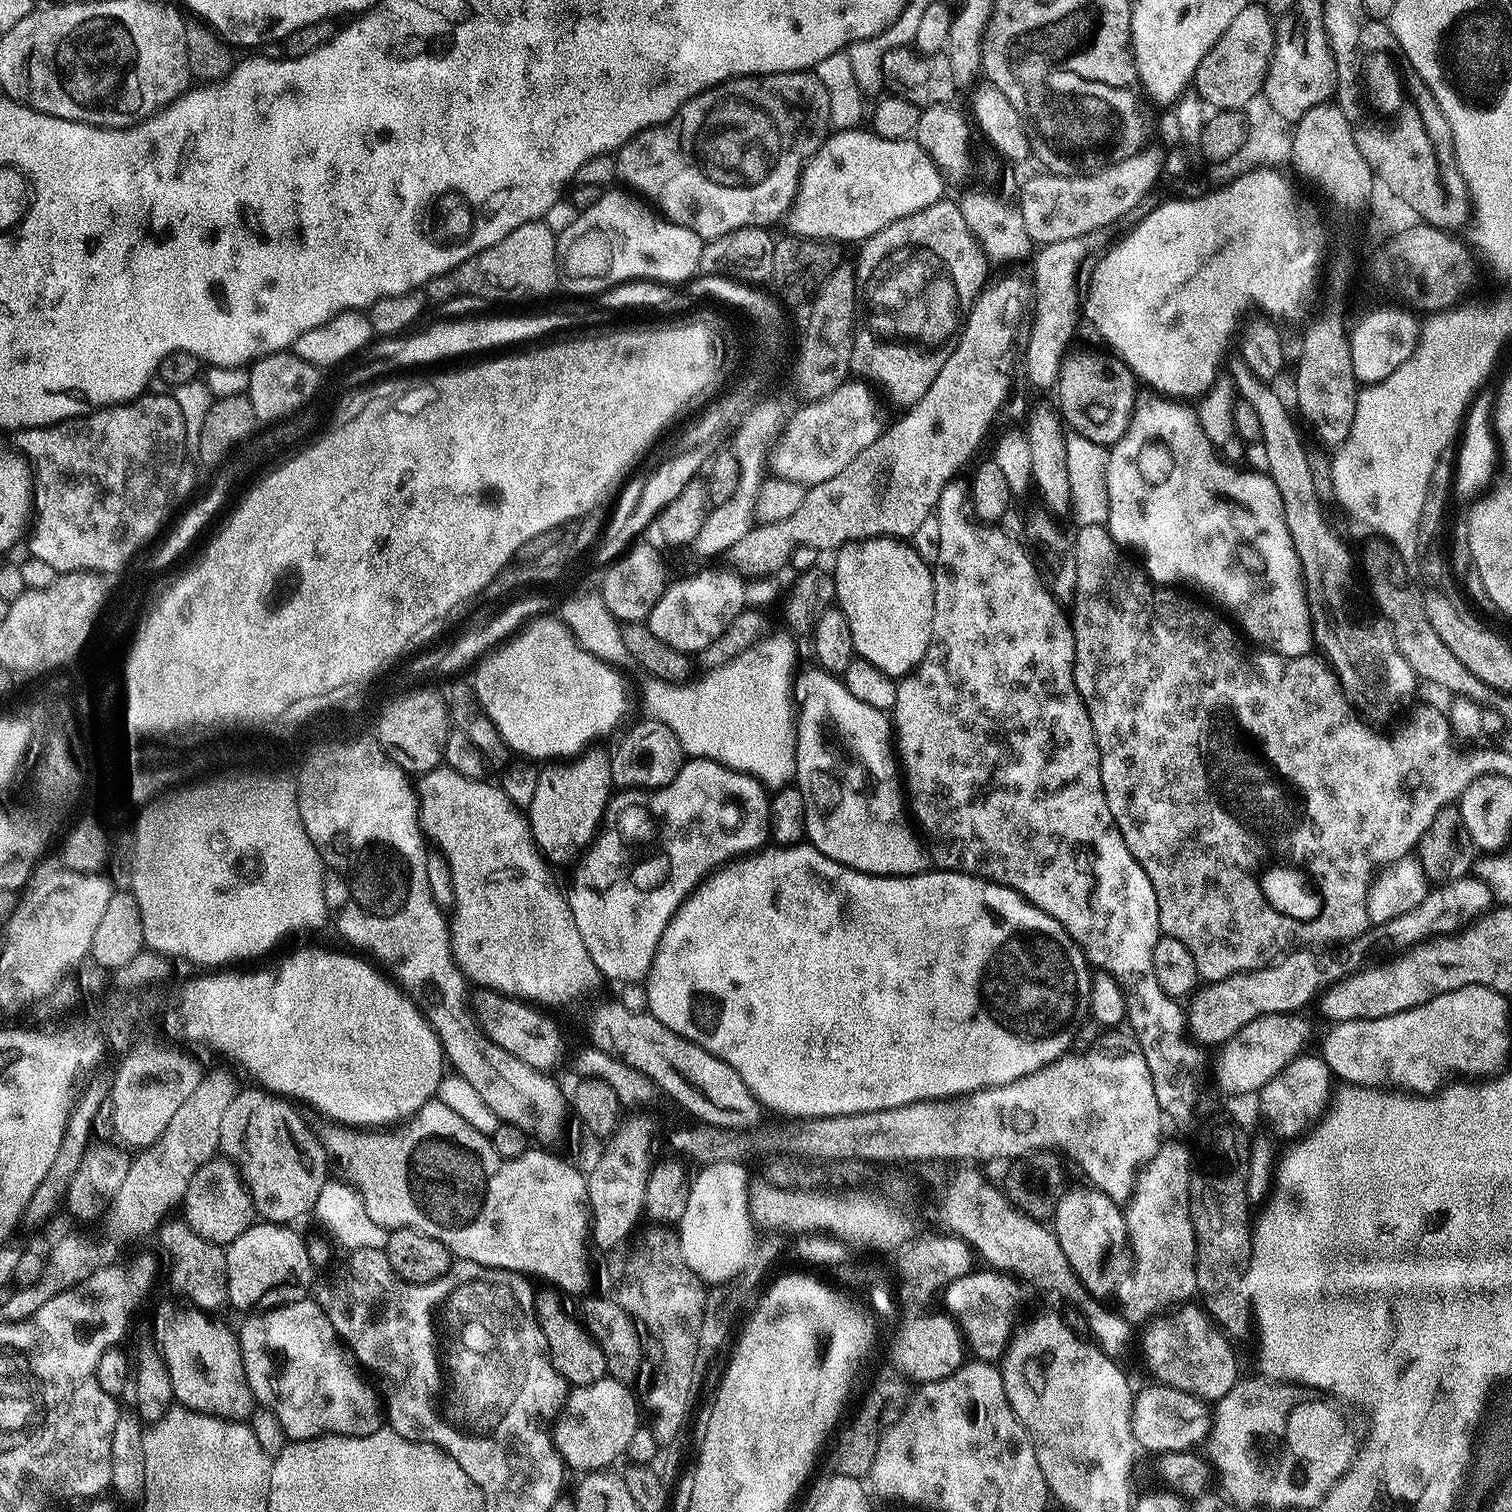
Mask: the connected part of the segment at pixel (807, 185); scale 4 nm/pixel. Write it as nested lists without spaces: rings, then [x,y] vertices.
[[[859,127],[833,131],[824,145],[804,165],[796,198],[786,217],[786,224],[792,227],[790,232],[793,237],[863,242],[886,226],[898,222],[898,218],[906,218],[910,214],[918,214],[918,210],[926,210],[926,206],[938,202],[945,195],[945,177],[915,139],[887,140],[871,130],[860,131]]]

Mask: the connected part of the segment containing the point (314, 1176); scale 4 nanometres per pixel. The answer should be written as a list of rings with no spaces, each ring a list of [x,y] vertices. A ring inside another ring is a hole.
[[[259,1086],[241,1087],[234,1102],[230,1102],[220,1127],[220,1152],[231,1160],[240,1170],[244,1187],[252,1196],[252,1204],[265,1221],[273,1224],[291,1225],[292,1220],[304,1216],[315,1209],[318,1194],[330,1178],[330,1157],[322,1143],[321,1137],[308,1129],[308,1124],[291,1108],[287,1099],[273,1094]]]

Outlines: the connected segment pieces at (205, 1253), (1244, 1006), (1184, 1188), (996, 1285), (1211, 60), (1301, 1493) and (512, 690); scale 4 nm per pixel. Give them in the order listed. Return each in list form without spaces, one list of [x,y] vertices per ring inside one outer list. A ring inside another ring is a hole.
[[[165,1222],[158,1229],[158,1237],[162,1243],[168,1247],[172,1254],[172,1288],[180,1296],[185,1296],[185,1301],[191,1302],[193,1305],[199,1306],[201,1309],[211,1309],[211,1304],[224,1304],[228,1298],[228,1279],[226,1278],[226,1251],[221,1245],[210,1242],[206,1238],[202,1238],[198,1234],[194,1234],[194,1230],[190,1230],[190,1226],[183,1222]]]
[[[1474,874],[1437,883],[1429,887],[1426,898],[1422,898],[1422,902],[1414,906],[1414,910],[1406,910],[1406,914],[1398,914],[1398,918],[1390,922],[1375,925],[1371,929],[1372,940],[1365,939],[1365,944],[1354,949],[1349,956],[1334,957],[1325,968],[1312,953],[1315,951],[1292,950],[1283,958],[1267,964],[1265,968],[1239,972],[1197,987],[1186,1004],[1186,1031],[1201,1046],[1225,1044],[1238,1030],[1242,1030],[1242,1026],[1254,1022],[1254,1018],[1262,1018],[1266,1014],[1296,1014],[1304,1010],[1300,1008],[1306,1007],[1311,1000],[1313,1003],[1325,987],[1324,972],[1329,976],[1329,981],[1342,980],[1359,972],[1366,962],[1373,959],[1372,955],[1384,958],[1389,954],[1407,952],[1409,948],[1422,944],[1425,940],[1447,936],[1457,931],[1465,922],[1483,916],[1493,904],[1492,889],[1486,887]]]
[[[1161,1143],[1160,1149],[1150,1158],[1147,1164],[1136,1173],[1136,1185],[1132,1187],[1132,1197],[1123,1209],[1124,1221],[1128,1227],[1128,1238],[1132,1254],[1130,1275],[1120,1281],[1115,1299],[1120,1299],[1118,1312],[1133,1326],[1143,1325],[1153,1316],[1183,1305],[1197,1295],[1196,1291],[1196,1235],[1190,1214],[1188,1192],[1194,1179],[1191,1170],[1194,1156],[1188,1153],[1184,1144]]]
[[[973,1270],[950,1281],[947,1288],[943,1289],[942,1297],[944,1296],[944,1304],[948,1307],[945,1308],[947,1315],[960,1328],[960,1335],[971,1355],[985,1362],[996,1362],[1008,1349],[1008,1341],[1018,1324],[1016,1303],[1020,1300],[1020,1284],[1002,1271],[985,1271]]]
[[[1249,2],[1222,30],[1222,38],[1210,46],[1206,58],[1198,66],[1194,77],[1194,92],[1205,105],[1216,110],[1240,110],[1261,95],[1268,64],[1276,45],[1273,17],[1262,6]]]
[[[1267,1378],[1237,1379],[1236,1385],[1211,1409],[1212,1425],[1202,1452],[1211,1471],[1220,1475],[1223,1495],[1240,1508],[1315,1509],[1326,1493],[1348,1471],[1356,1458],[1358,1440],[1352,1437],[1344,1416],[1313,1389],[1300,1384],[1282,1384]]]
[[[544,614],[539,618],[533,619],[531,622],[525,623],[515,635],[504,640],[492,653],[481,662],[476,668],[476,680],[474,679],[474,687],[476,690],[477,700],[485,708],[485,712],[491,717],[498,731],[502,734],[502,738],[508,743],[509,749],[517,757],[527,758],[533,762],[556,762],[561,758],[571,758],[585,751],[599,736],[608,736],[620,724],[620,719],[624,716],[624,680],[619,671],[612,665],[602,662],[598,658],[594,658],[594,654],[590,654],[586,650],[582,650],[582,646],[572,637],[572,631],[566,627],[558,618]]]

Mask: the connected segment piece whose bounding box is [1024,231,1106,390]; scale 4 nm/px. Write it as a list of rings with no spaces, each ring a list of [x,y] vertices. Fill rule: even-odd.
[[[1097,231],[1081,237],[1059,240],[1059,242],[1041,245],[1033,255],[1034,290],[1032,286],[1032,302],[1034,298],[1034,314],[1028,334],[1024,364],[1027,378],[1036,388],[1053,389],[1059,380],[1064,357],[1069,351],[1068,344],[1074,336],[1082,310],[1080,272],[1091,250],[1105,244],[1104,236],[1101,231]]]

